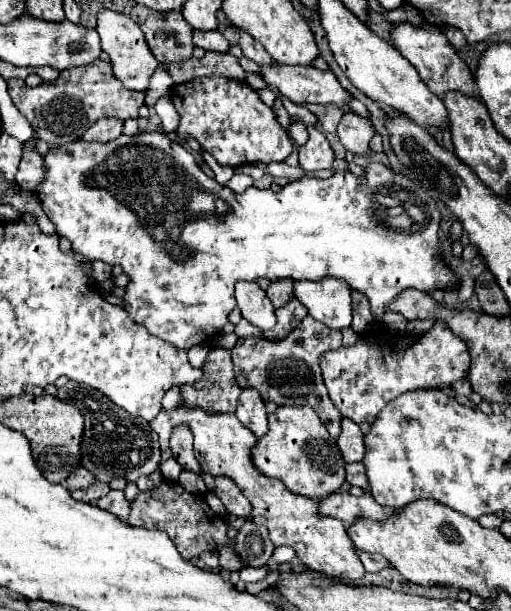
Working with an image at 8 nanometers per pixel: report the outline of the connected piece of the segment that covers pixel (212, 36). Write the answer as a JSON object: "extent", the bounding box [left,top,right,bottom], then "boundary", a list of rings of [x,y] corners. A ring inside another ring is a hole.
{"extent":[193,30,229,52],"boundary":[[[193,30],[193,44],[205,50],[215,50],[215,52],[227,52],[229,48],[229,42],[217,30],[209,30],[209,32]]]}

